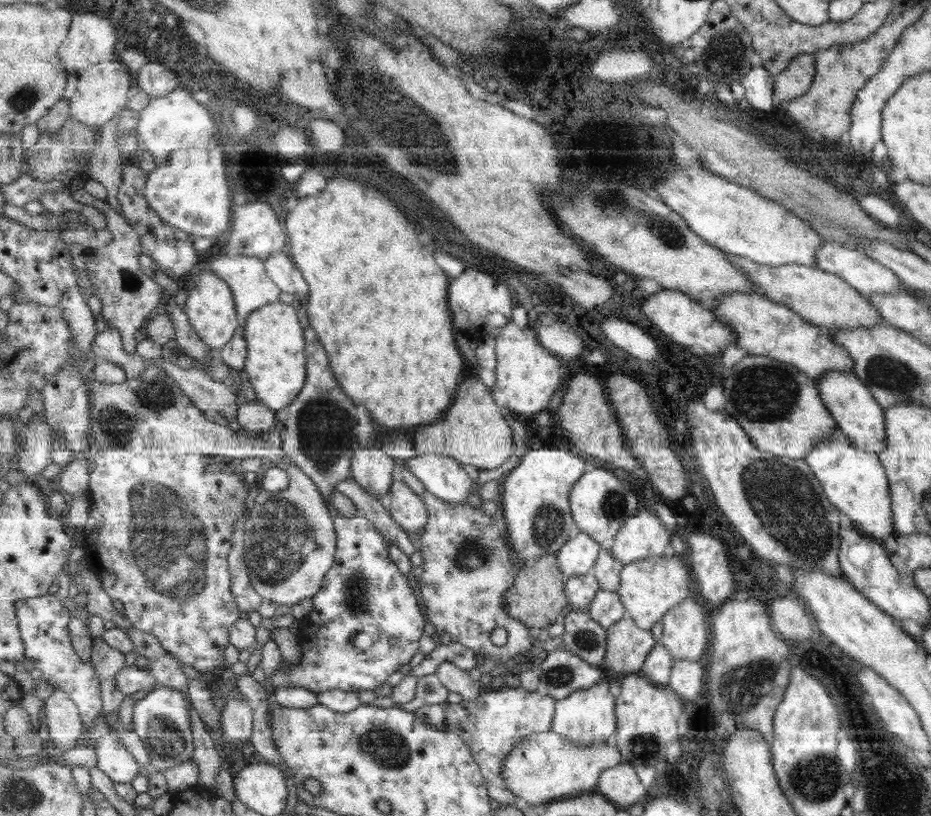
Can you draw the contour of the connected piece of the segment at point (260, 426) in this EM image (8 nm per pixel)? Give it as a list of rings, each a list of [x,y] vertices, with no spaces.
[[[258,399],[243,403],[238,408],[236,418],[241,428],[247,431],[262,432],[277,425],[277,411],[273,410]]]

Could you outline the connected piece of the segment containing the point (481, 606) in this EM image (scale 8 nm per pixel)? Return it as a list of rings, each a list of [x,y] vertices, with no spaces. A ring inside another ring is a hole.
[[[405,468],[400,473],[401,481],[409,484],[415,493],[421,496],[427,507],[428,518],[425,530],[421,534],[420,550],[424,556],[424,564],[420,576],[420,592],[427,608],[426,616],[431,625],[435,626],[437,634],[449,634],[452,641],[457,642],[477,655],[489,656],[495,664],[497,662],[509,662],[517,654],[523,654],[535,646],[537,639],[533,640],[529,626],[523,621],[512,617],[505,610],[507,590],[515,583],[515,550],[509,541],[509,536],[501,534],[501,528],[497,526],[495,519],[487,516],[483,510],[470,506],[468,503],[449,503],[435,496],[429,489],[411,472]],[[497,627],[503,627],[508,633],[508,642],[497,646],[491,642],[491,634]]]

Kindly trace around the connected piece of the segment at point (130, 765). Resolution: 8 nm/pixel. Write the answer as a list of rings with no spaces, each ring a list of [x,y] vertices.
[[[109,732],[95,742],[97,767],[109,777],[113,784],[131,784],[139,776],[141,765],[122,740]]]

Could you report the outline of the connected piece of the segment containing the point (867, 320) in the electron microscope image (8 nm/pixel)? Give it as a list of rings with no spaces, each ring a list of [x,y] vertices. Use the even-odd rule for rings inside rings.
[[[725,252],[724,254],[726,254],[729,262],[739,267],[741,271],[745,271],[749,281],[753,281],[761,289],[761,294],[765,298],[787,306],[812,325],[830,330],[837,328],[853,330],[853,328],[869,328],[869,326],[881,325],[881,315],[867,301],[867,298],[834,274],[826,273],[817,267],[811,268],[795,264],[773,268],[754,264],[752,261],[733,257]]]

